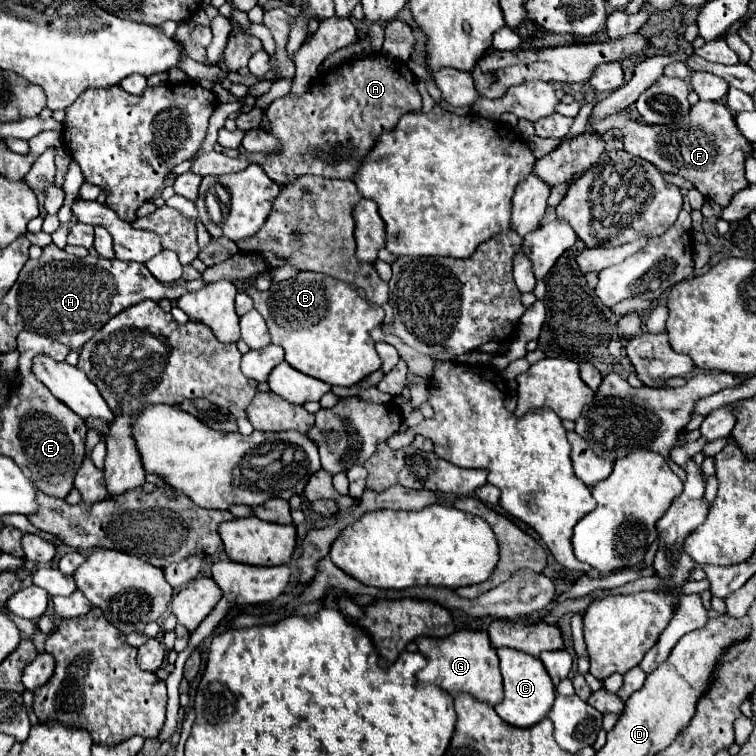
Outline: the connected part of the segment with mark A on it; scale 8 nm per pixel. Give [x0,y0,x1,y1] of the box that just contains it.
[192,54,422,186]

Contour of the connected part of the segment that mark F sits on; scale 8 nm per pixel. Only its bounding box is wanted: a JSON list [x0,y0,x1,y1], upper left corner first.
[594,102,752,208]

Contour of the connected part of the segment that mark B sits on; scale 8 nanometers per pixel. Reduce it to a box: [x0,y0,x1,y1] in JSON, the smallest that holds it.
[234,272,384,386]

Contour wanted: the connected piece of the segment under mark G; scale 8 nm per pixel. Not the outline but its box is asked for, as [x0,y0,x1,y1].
[416,630,504,706]

